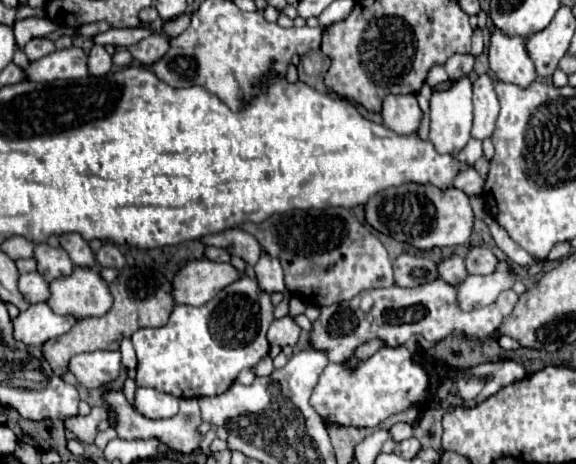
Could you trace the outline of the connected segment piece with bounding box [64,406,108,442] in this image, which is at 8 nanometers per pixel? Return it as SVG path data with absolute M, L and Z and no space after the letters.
M94 406L92 412L88 416L70 416L66 418L64 426L74 432L74 436L80 440L80 442L92 442L94 436L96 436L96 428L98 428L98 422L106 420L108 418L108 410L104 406Z

